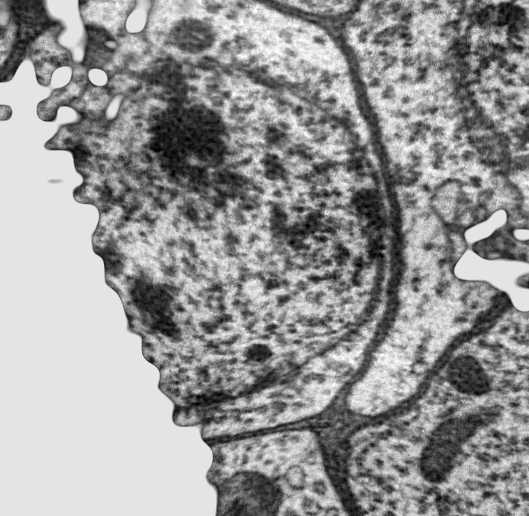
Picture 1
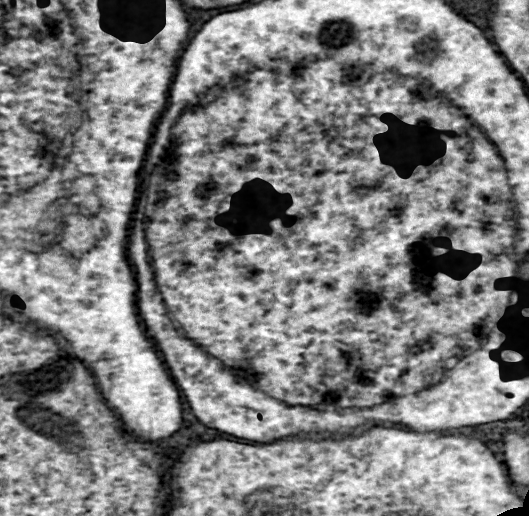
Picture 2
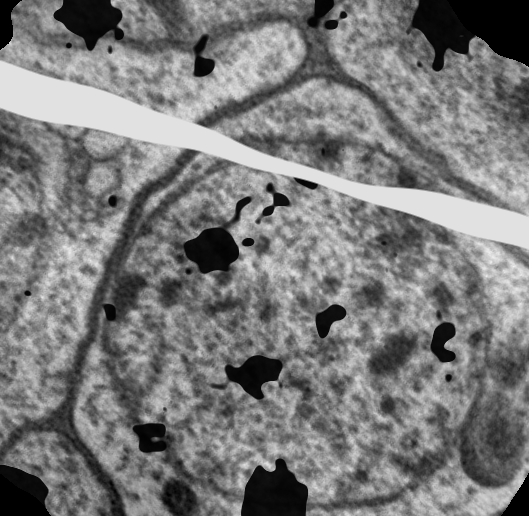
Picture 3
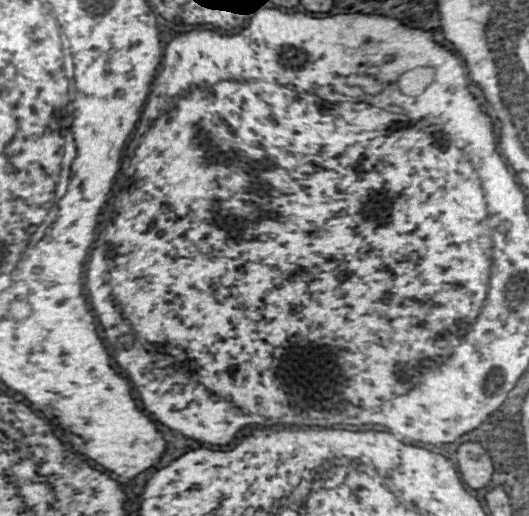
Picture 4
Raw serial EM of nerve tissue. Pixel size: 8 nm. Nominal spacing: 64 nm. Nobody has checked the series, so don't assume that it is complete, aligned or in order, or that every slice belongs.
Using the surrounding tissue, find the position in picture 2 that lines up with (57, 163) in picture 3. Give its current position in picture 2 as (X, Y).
(35, 224)

